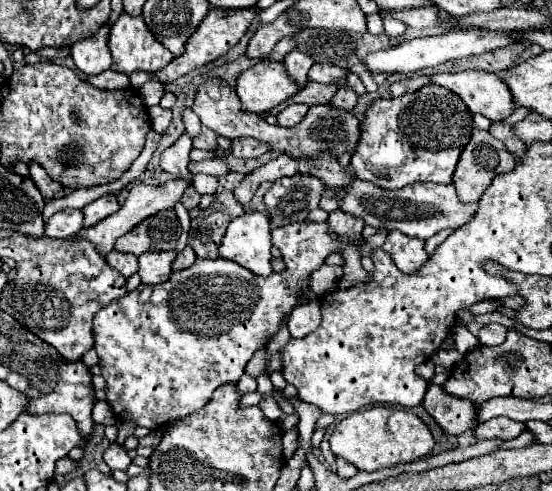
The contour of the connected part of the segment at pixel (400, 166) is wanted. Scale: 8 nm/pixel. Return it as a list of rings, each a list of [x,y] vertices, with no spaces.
[[[438,85],[392,97],[374,99],[360,123],[360,141],[350,167],[358,179],[382,189],[402,189],[412,183],[452,183],[454,167],[474,129],[472,113],[464,101]]]

